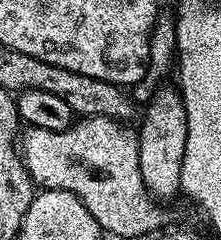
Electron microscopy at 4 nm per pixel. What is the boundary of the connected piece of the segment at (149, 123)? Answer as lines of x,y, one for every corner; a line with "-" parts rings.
161,86
148,101
143,109
144,117
138,123
138,135
140,145
138,146
138,162
142,170
142,182
146,182
148,193
157,198
172,196
181,191
180,175
182,174
182,158
186,154
186,106
175,87
167,88

